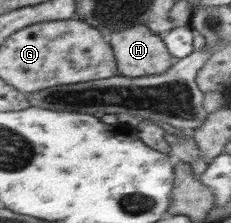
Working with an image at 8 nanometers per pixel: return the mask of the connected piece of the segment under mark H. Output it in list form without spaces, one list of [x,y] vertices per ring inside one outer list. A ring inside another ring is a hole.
[[[134,26],[123,32],[116,32],[110,36],[120,74],[130,78],[140,78],[162,72],[172,64],[170,55],[162,42],[162,35],[150,31],[148,26]]]

